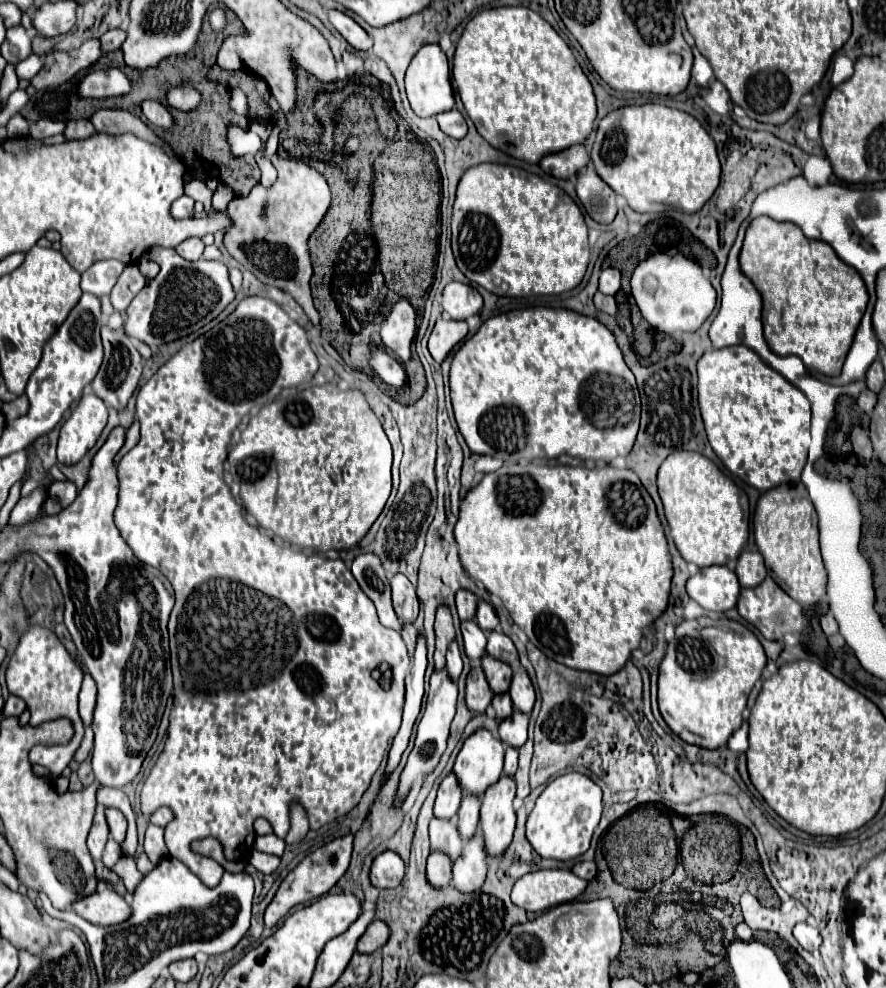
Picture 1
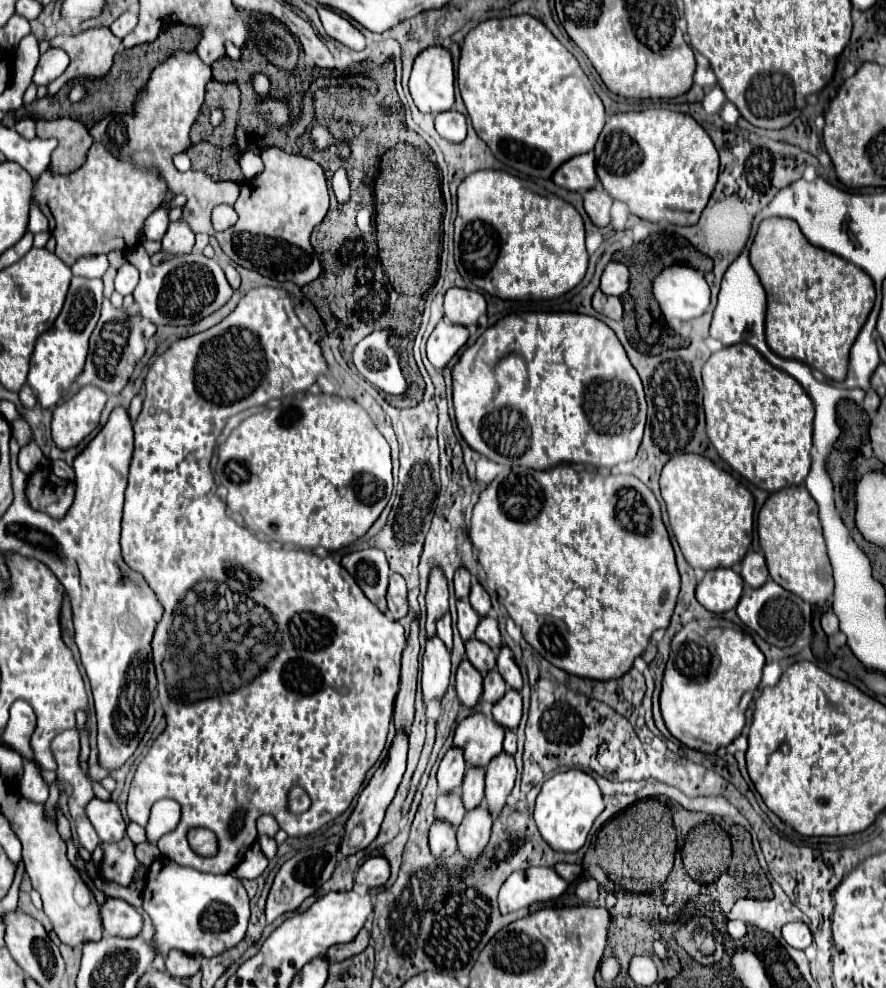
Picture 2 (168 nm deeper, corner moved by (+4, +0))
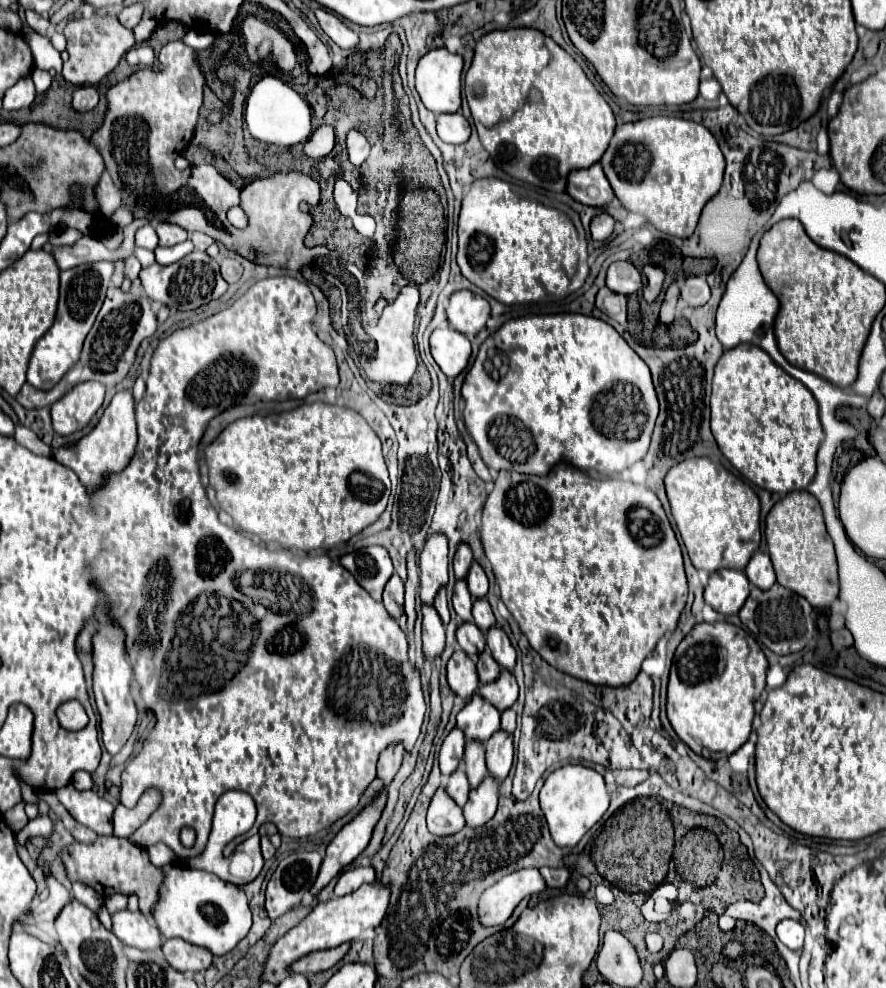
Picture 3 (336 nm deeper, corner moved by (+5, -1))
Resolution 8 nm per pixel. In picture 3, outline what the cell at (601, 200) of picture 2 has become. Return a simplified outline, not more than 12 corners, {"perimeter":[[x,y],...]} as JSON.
{"perimeter":[[608,212],[592,218],[590,234],[606,240],[612,234],[614,218]]}

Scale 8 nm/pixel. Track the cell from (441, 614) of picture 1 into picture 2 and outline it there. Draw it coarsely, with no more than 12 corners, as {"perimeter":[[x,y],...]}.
{"perimeter":[[433,567],[427,585],[427,637],[449,609],[447,579]]}

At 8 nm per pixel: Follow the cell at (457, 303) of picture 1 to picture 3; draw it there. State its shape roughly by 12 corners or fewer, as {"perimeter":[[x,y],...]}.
{"perimeter":[[470,290],[450,296],[450,326],[472,338],[486,326],[490,304]]}

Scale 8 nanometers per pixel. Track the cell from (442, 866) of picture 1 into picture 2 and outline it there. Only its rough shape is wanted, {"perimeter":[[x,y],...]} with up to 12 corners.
{"perimeter":[[435,819],[429,831],[433,855],[457,849],[453,825]]}

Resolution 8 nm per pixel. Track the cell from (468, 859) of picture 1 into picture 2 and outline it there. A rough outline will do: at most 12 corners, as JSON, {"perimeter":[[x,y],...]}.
{"perimeter":[[485,805],[465,811],[459,851],[475,861],[489,841],[493,815]]}

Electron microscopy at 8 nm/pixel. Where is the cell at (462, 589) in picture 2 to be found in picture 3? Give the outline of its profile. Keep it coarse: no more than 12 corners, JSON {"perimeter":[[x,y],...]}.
{"perimeter":[[460,544],[454,556],[456,580],[466,578],[472,566],[472,552]]}

